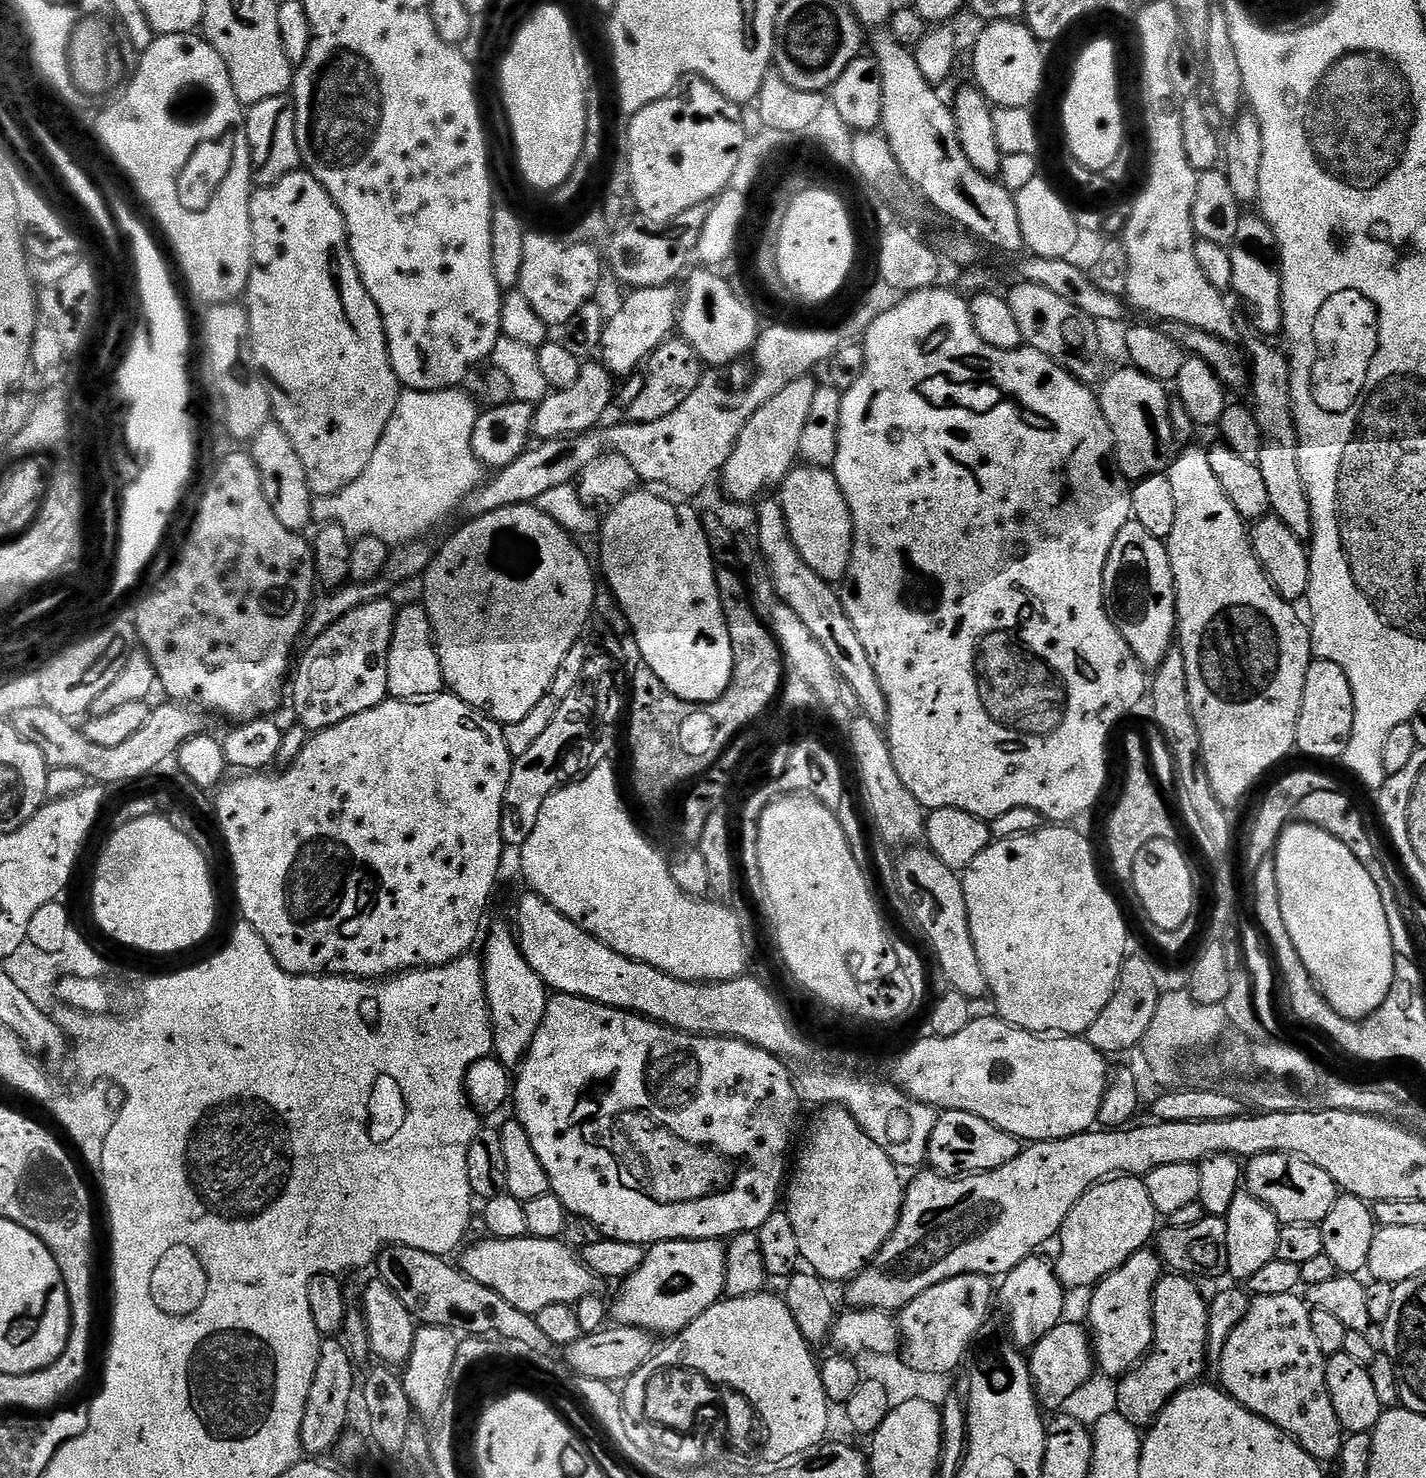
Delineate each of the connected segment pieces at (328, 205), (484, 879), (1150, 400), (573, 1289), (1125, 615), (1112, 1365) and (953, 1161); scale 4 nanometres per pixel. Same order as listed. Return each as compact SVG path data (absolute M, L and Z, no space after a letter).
M297 170L268 188L257 187L252 193L250 202L250 222L252 273L246 289L250 356L268 385L268 397L272 399L272 415L275 423L279 424L280 429L287 434L290 442L294 442L294 450L298 450L298 458L302 458L302 466L306 470L306 478L310 482L313 497L333 496L334 493L350 486L350 482L354 482L360 477L362 470L366 470L400 400L402 385L397 380L388 357L388 339L384 333L384 323L378 306L374 306L374 298L370 298L358 274L352 252L348 248L348 228L344 225L344 215L340 213L328 191L312 177L311 172Z
M445 690L438 696L430 696L427 700L413 702L410 700L386 699L378 706L370 710L362 710L362 714L354 714L354 718L346 718L346 722L338 722L334 726L324 728L321 732L309 735L306 746L288 768L283 769L280 776L264 776L263 771L251 774L237 775L237 780L225 779L219 785L216 796L216 820L220 823L220 832L224 835L224 844L228 847L228 856L232 859L232 872L236 875L236 900L240 903L240 912L243 923L252 927L266 942L266 946L274 954L274 958L283 968L291 972L294 976L319 976L321 974L331 974L333 976L354 976L362 980L374 980L377 978L387 978L413 968L441 968L444 964L449 964L451 960L457 960L460 956L469 955L473 951L472 943L479 941L482 936L480 923L484 920L484 911L488 908L488 903L492 900L492 891L496 888L496 879L500 876L500 863L504 860L506 845L500 833L500 823L502 822L502 810L504 809L504 799L506 790L510 782L510 774L514 757L506 746L506 738L501 725L495 720L485 716L484 713L471 708L462 698L452 695Z
M1125 366L1121 372L1110 376L1103 381L1098 399L1102 414L1112 431L1117 468L1129 482L1167 473L1168 465L1174 459L1174 441L1168 413L1170 393L1164 389L1167 387L1131 366Z
M529 1235L509 1240L485 1238L469 1243L463 1249L464 1257L458 1260L458 1264L463 1272L470 1278L474 1278L474 1282L482 1282L482 1286L490 1286L495 1292L502 1294L502 1298L506 1298L506 1302L510 1302L510 1306L535 1314L545 1310L546 1306L555 1304L575 1306L584 1296L594 1292L592 1269L584 1263L579 1251L575 1252L570 1245L564 1243L563 1239L543 1240Z
M1134 518L1118 534L1114 546L1108 555L1104 567L1104 605L1112 615L1113 622L1118 626L1122 638L1134 650L1138 662L1146 670L1155 670L1160 667L1166 654L1173 649L1176 636L1176 583L1170 566L1168 549L1165 541L1154 538L1150 530L1146 530Z
M1151 1247L1139 1248L1118 1270L1114 1270L1105 1280L1101 1280L1091 1289L1092 1301L1088 1304L1087 1327L1094 1337L1094 1360L1108 1376L1119 1378L1125 1372L1132 1371L1152 1347L1152 1295L1156 1293L1156 1284L1162 1275L1162 1261Z
M962 1110L941 1111L930 1136L927 1163L931 1171L942 1176L979 1174L1006 1166L1006 1162L1013 1160L1021 1150L1021 1141L986 1122L986 1118L978 1118L978 1114L966 1114Z

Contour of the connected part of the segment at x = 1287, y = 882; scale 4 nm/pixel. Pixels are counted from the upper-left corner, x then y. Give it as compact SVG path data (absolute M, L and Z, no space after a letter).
M1289 823L1276 843L1274 859L1282 922L1286 922L1290 942L1294 942L1294 950L1298 950L1298 958L1302 958L1312 981L1326 1002L1330 1002L1345 1020L1364 1020L1373 1016L1390 994L1397 958L1386 910L1382 906L1382 894L1378 886L1374 886L1374 878L1370 878L1366 866L1350 854L1345 844L1316 824Z

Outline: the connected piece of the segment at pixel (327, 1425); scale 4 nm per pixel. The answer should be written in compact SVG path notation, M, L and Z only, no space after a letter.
M328 1338L321 1343L318 1366L314 1370L314 1382L310 1386L310 1394L306 1398L306 1406L302 1414L302 1430L300 1431L300 1446L309 1457L320 1458L323 1452L331 1453L337 1441L340 1440L348 1422L344 1419L345 1405L353 1389L357 1387L358 1376L352 1373L354 1361L347 1347L339 1339Z

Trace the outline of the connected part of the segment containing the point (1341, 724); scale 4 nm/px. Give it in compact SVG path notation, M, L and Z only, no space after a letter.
M1313 659L1312 665L1306 670L1306 686L1302 694L1302 710L1296 727L1296 748L1316 760L1339 761L1344 755L1346 746L1350 742L1350 734L1354 726L1354 698L1350 690L1350 682L1342 670L1329 660Z

